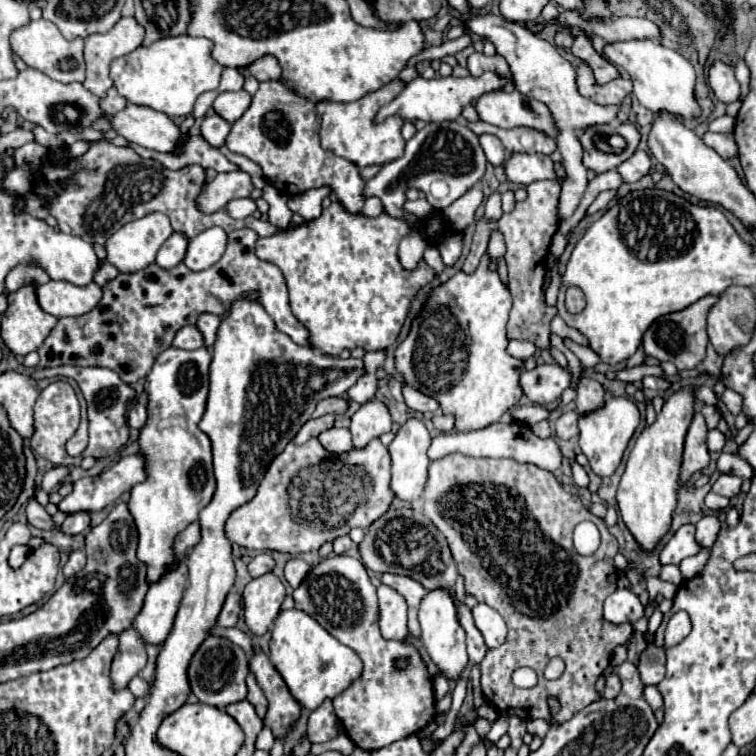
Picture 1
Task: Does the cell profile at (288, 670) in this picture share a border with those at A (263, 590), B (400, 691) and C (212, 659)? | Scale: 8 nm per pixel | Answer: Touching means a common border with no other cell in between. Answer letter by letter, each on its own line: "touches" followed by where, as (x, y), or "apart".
A: touches (275, 619)
B: touches (338, 641)
C: apart

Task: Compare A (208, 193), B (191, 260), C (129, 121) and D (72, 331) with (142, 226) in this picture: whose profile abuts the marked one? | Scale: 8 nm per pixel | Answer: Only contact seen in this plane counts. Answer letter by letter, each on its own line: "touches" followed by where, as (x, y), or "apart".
A: apart
B: apart
C: apart
D: touches (139, 269)

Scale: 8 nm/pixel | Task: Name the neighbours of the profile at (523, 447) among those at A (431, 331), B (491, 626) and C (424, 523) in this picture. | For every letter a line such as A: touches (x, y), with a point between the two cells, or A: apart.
A: touches (475, 429)
B: apart
C: apart

